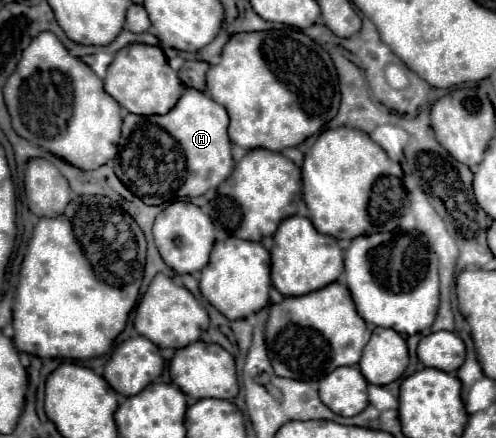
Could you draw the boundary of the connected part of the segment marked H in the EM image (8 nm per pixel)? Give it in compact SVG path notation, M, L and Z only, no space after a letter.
M188 88L178 104L164 116L146 118L128 114L124 118L118 144L116 176L144 204L166 204L182 198L202 196L210 188L218 188L234 168L230 152L232 144L226 128L226 108L216 104L206 92L194 88Z

